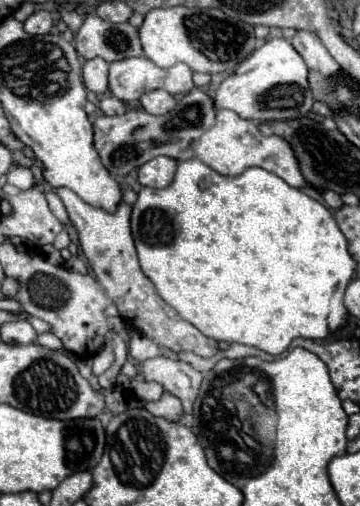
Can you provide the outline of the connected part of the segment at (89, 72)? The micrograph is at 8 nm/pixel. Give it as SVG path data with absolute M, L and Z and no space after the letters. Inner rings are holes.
M92 58L84 62L84 84L94 94L108 92L108 62L102 58Z

